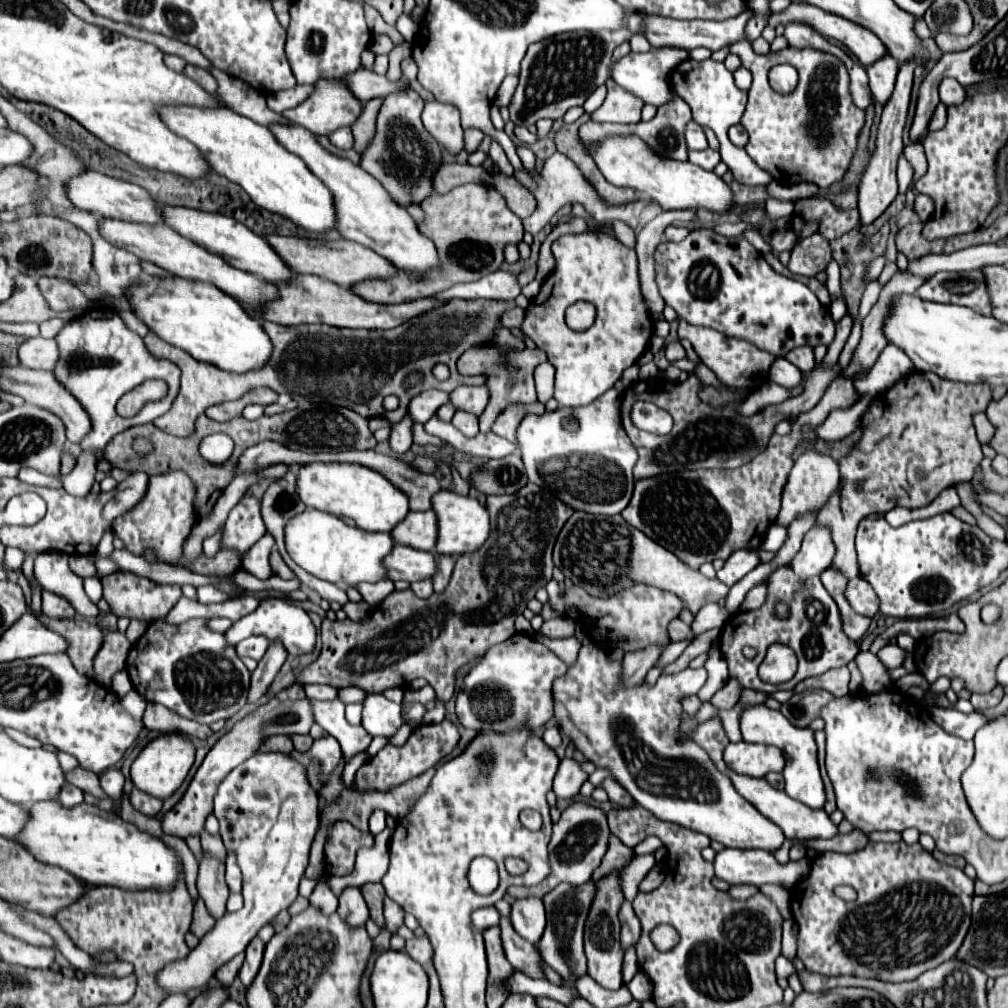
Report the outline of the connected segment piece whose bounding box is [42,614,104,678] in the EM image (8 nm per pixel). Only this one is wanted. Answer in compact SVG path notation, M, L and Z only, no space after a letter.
M42 614L42 624L46 628L50 628L52 632L60 634L66 642L68 642L68 648L66 648L66 654L70 656L70 660L74 662L76 670L84 676L92 676L92 660L94 656L98 654L102 642L104 642L104 634L102 630L88 622L88 620L52 620L52 618L46 618L46 614Z

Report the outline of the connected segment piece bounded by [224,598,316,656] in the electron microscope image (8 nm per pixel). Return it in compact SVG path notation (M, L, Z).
M264 598L254 612L250 612L248 616L244 616L235 622L224 634L224 638L230 646L236 646L238 642L250 636L259 635L265 636L271 641L280 640L284 642L288 654L296 654L296 656L312 652L314 644L316 644L316 628L312 624L312 620L308 618L308 614L302 608L296 608L296 606L282 602L278 598Z

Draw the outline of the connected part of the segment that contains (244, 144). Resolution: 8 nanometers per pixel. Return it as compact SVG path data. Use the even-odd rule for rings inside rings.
M160 106L160 120L180 138L192 142L208 162L208 166L242 186L254 204L270 212L290 218L296 226L308 232L328 232L336 228L336 210L332 194L308 170L296 154L280 146L272 132L254 120L232 112L230 108L198 108L198 106Z

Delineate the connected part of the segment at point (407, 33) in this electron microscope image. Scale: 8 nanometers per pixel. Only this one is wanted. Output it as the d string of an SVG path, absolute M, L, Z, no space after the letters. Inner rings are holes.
M402 14L398 18L398 22L396 22L396 30L404 36L406 42L412 42L414 40L414 34L416 34L416 24L406 14Z

